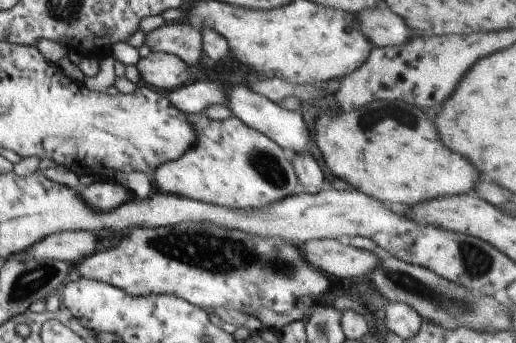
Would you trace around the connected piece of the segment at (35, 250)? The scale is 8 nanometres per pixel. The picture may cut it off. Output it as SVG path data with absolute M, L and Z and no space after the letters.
M58 231L39 240L24 251L17 253L21 259L36 257L41 259L56 259L73 266L81 259L94 252L96 242L100 242L94 231Z

